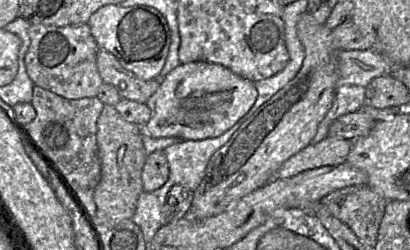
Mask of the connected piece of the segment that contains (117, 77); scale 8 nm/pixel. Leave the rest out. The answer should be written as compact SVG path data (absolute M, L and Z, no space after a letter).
M99 48L96 59L98 72L103 83L114 86L122 99L146 103L158 90L161 80L141 80L126 70L117 58L105 49Z

